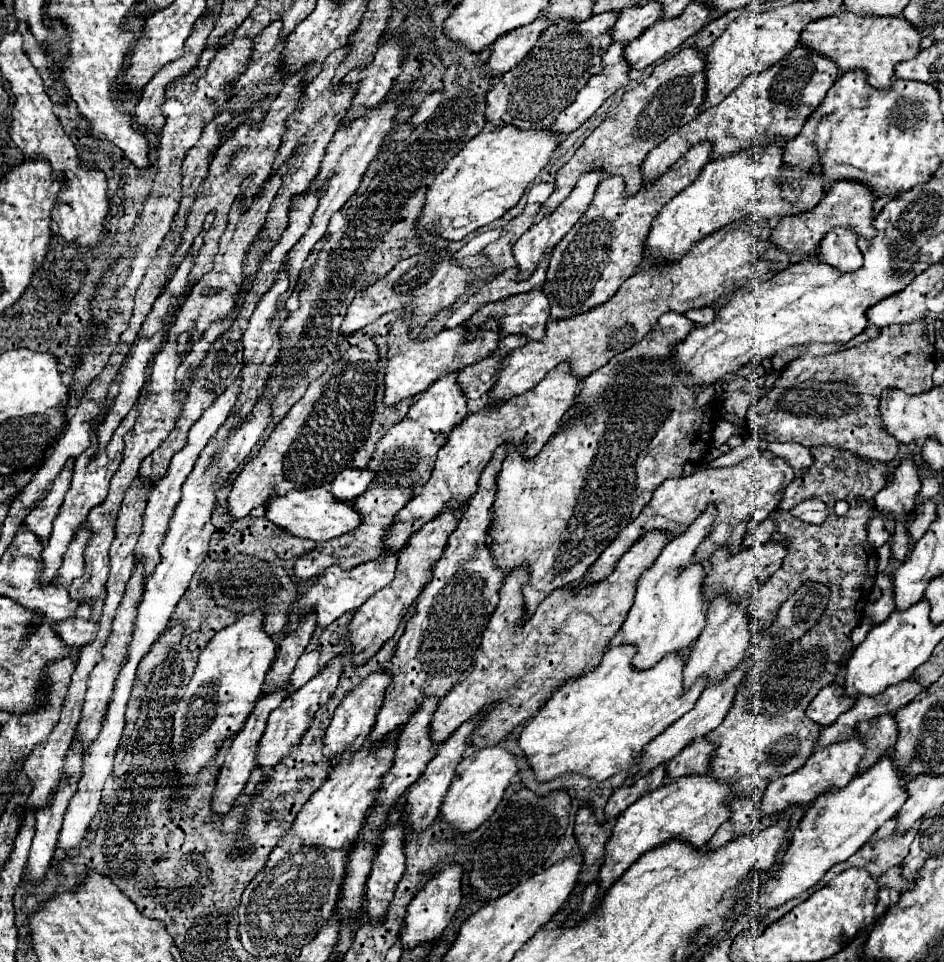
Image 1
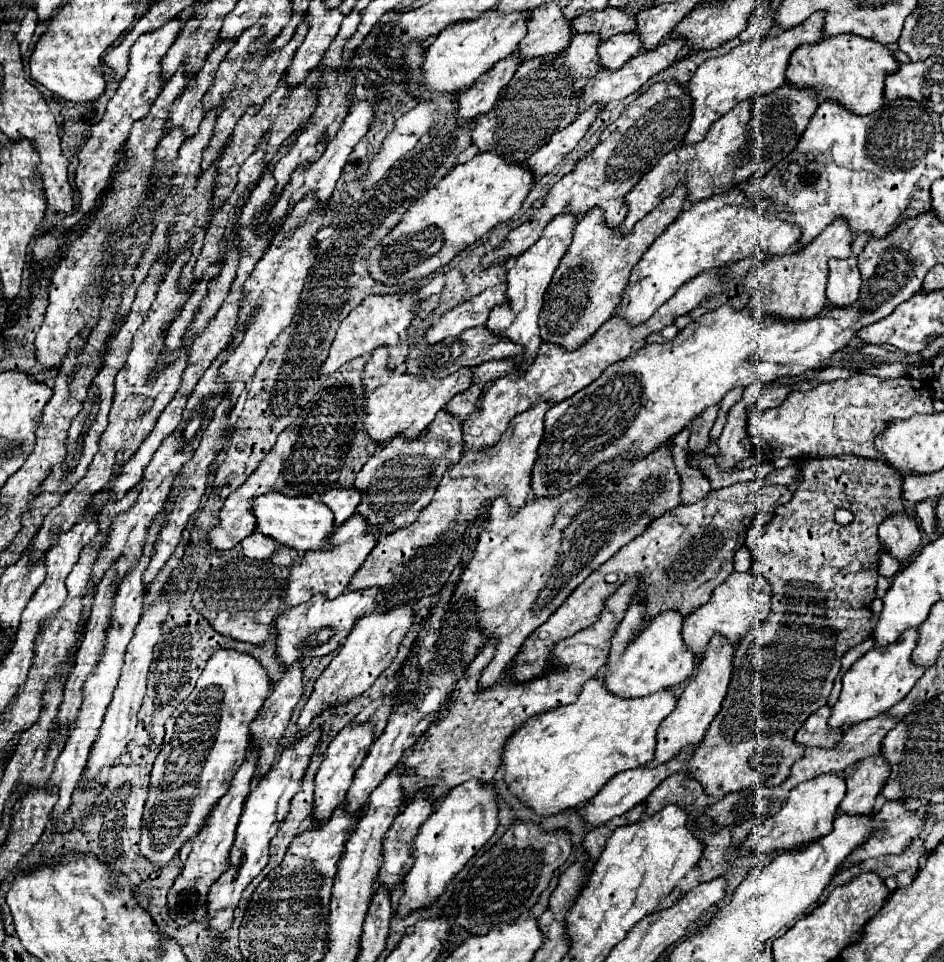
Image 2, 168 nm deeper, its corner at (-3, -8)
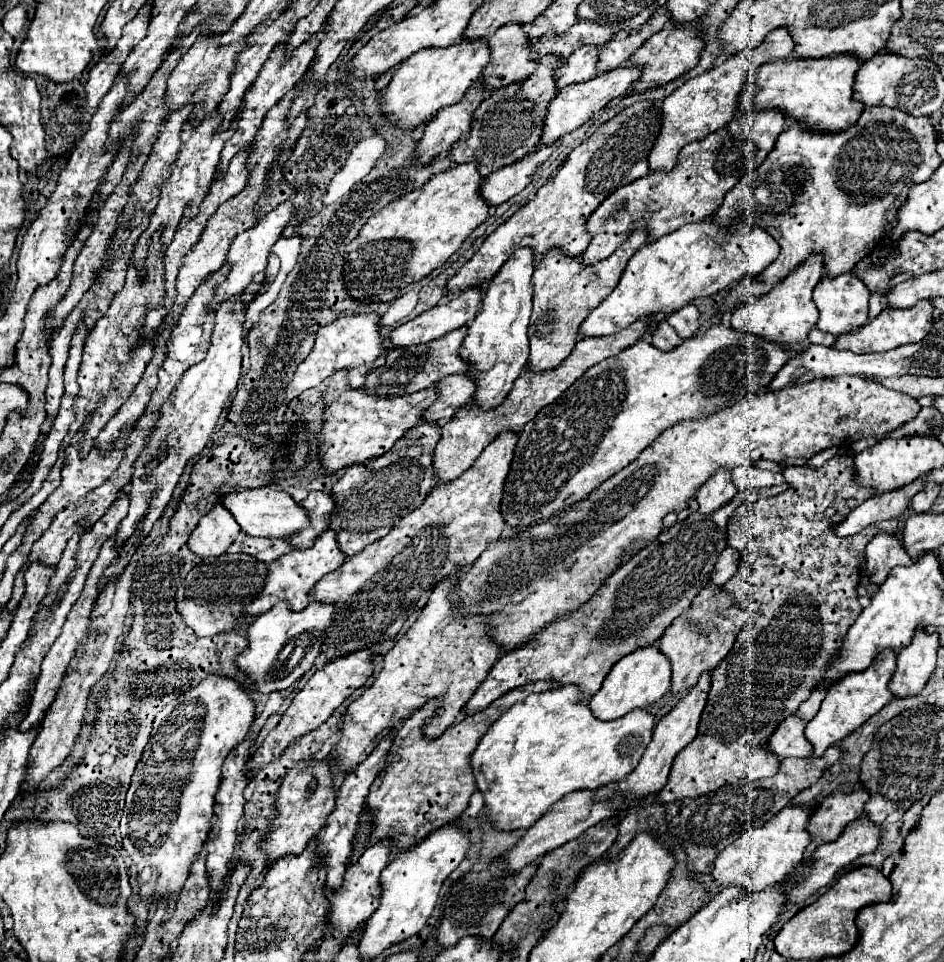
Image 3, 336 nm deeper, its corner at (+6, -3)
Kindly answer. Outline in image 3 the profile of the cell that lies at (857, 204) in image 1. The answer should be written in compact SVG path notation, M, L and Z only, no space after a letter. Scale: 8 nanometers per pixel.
M810 255L806 263L796 267L784 281L780 281L768 295L762 295L750 305L742 305L740 309L734 311L730 327L734 331L758 335L762 339L774 341L794 353L804 351L804 341L808 339L808 333L816 327L818 321L818 309L812 301L812 291L822 279L822 257L820 255Z

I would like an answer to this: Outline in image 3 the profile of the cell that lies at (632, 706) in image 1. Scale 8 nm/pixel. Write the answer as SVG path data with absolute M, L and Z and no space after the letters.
M562 685L546 693L528 695L524 701L504 711L484 733L470 755L476 789L484 795L484 815L496 831L516 831L532 827L550 805L580 789L598 789L608 783L624 781L638 765L652 739L654 717L648 711L630 711L616 721L600 721L592 715L588 701L578 701L578 687Z

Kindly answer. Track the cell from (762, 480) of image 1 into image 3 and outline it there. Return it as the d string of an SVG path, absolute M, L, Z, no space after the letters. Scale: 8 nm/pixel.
M783 483L759 491L736 493L736 497L720 511L710 515L692 513L686 521L662 531L652 545L644 547L628 563L618 567L578 611L550 623L526 647L502 655L488 673L488 679L464 705L464 713L478 713L504 691L540 679L560 685L576 685L582 691L580 699L590 699L598 693L604 677L618 659L626 657L630 651L656 643L664 629L690 607L698 591L708 585L712 567L718 555L726 549L726 523L736 507L761 496L776 496L788 488L789 485Z

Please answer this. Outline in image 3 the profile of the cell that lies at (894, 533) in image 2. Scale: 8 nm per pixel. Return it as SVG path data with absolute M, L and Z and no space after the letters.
M888 533L876 535L868 543L866 559L868 559L868 563L866 563L868 579L874 585L882 585L892 567L896 567L896 565L908 567L910 563L914 563L910 559L910 555L904 551L902 541L898 541L894 535L888 535Z

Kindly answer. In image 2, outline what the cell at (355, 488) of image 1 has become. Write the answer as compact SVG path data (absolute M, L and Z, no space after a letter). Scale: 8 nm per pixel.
M331 488L325 492L325 504L333 510L335 514L335 524L343 524L347 518L355 514L357 504L361 502L363 492L357 488Z

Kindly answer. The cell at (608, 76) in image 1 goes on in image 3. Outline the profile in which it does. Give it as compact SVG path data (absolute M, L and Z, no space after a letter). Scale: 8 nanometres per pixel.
M554 143L550 147L540 147L532 153L528 153L522 161L516 161L508 167L502 167L496 173L488 175L480 185L480 195L484 197L484 201L492 207L498 207L504 201L508 201L510 197L514 197L516 193L520 193L530 183L532 173L552 155L552 151L556 147L558 147L558 143Z

